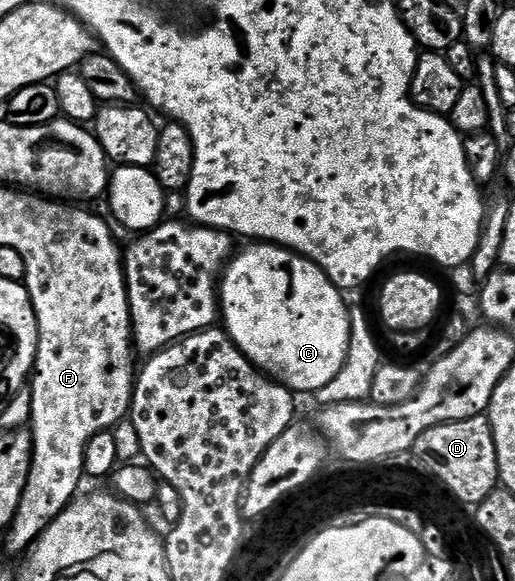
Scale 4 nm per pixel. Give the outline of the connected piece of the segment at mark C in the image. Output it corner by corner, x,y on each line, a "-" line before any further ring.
248,244
245,246
248,247
241,254
239,251
225,266
218,283
218,301
223,329
231,338
232,343
256,365
257,370
267,374
281,386
287,386
293,392
301,390
302,393
308,395
318,388
326,388
326,384
330,384
330,380
334,380
334,376
338,376
338,372
342,372
342,364
346,364
346,352
350,348
350,306
344,303
345,295
330,281
326,272
322,272
322,268
318,268
318,264
314,264
310,259
303,258
302,255
296,254
292,250
271,244

